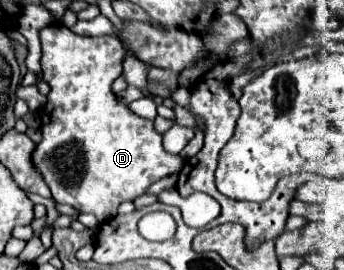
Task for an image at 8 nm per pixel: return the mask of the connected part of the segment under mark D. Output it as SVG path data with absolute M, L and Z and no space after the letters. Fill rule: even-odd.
M48 25L40 31L42 43L42 79L50 85L46 105L42 108L40 131L44 139L36 145L34 165L40 167L44 181L48 183L52 197L58 203L66 203L80 213L94 213L98 221L116 217L116 209L122 201L134 201L154 181L178 173L184 165L182 155L166 153L162 147L162 135L154 131L154 123L134 115L126 105L118 103L110 85L122 75L122 63L126 51L114 35L82 37L62 25Z

